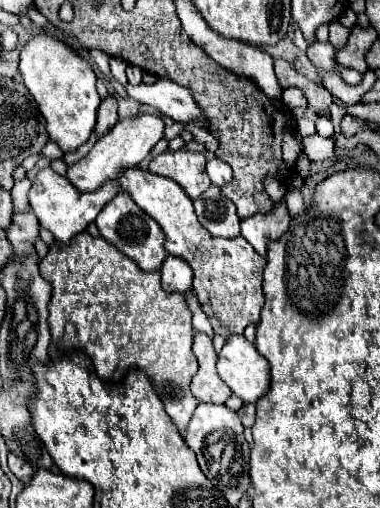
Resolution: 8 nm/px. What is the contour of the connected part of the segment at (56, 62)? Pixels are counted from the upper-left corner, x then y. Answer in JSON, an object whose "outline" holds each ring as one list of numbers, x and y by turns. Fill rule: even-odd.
{"outline":[[42,31,22,47,20,73,26,89,32,93,42,117,46,119,50,141,58,143,64,151,74,151,86,143,96,125,96,111,100,105,92,65,80,57,72,45]]}

